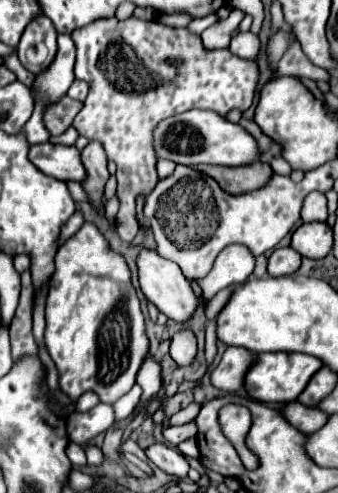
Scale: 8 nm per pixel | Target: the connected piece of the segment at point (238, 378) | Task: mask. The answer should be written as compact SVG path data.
M226 347L222 361L212 371L212 385L224 391L240 391L244 387L246 373L256 363L256 353L244 347Z

